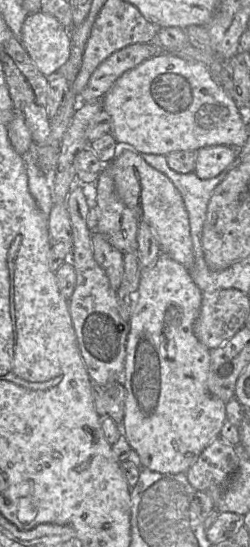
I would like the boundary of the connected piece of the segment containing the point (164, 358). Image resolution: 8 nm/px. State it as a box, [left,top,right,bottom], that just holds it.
[123,253,227,474]

